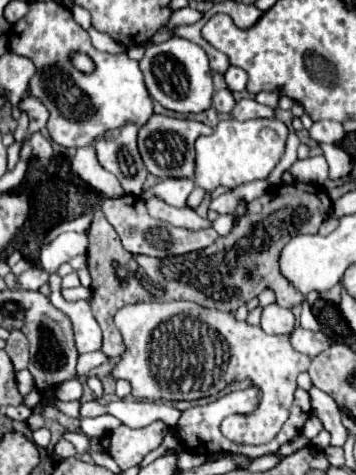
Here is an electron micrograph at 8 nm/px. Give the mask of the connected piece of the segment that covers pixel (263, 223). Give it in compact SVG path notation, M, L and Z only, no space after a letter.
M293 182L293 184L281 184L279 188L273 186L269 188L263 196L259 196L257 200L253 200L249 204L249 214L245 214L243 218L239 218L233 226L233 230L227 236L221 236L213 246L197 250L197 252L189 252L189 254L181 254L181 256L167 256L167 258L151 258L151 256L135 256L129 254L123 246L121 240L117 236L117 232L113 230L113 226L107 222L107 218L103 216L101 210L95 210L95 218L91 222L91 228L87 232L89 236L89 252L87 252L87 264L89 264L89 272L93 278L91 290L93 290L93 298L91 298L91 308L93 314L103 330L103 346L101 350L111 356L117 358L125 352L125 344L123 338L119 334L119 330L113 324L113 316L119 308L123 308L125 304L135 304L135 302L165 302L165 300L191 300L195 304L201 304L205 308L217 308L217 310L227 310L227 312L235 312L241 304L247 304L251 298L259 296L259 284L261 290L271 288L277 294L277 304L283 308L293 308L297 304L303 302L303 294L297 292L295 288L291 288L289 280L285 280L281 276L279 270L279 254L281 248L297 234L303 232L311 232L317 234L321 222L329 216L331 212L331 200L325 194L323 188L313 186L313 184L303 184L303 182Z

